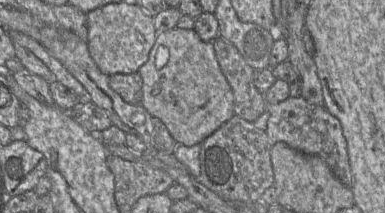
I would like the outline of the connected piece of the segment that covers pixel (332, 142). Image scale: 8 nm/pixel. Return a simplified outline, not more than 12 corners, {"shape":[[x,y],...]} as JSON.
{"shape":[[302,96],[267,103],[265,132],[352,186],[341,123]]}

